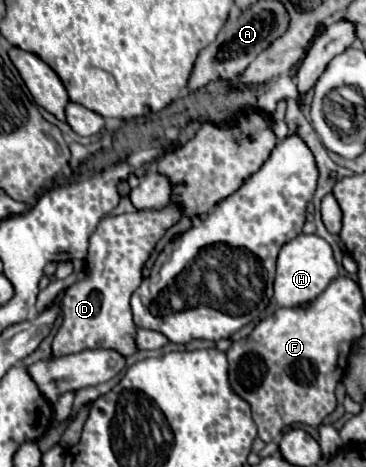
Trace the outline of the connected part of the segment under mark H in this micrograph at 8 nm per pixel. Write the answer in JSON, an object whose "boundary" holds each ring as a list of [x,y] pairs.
{"boundary":[[[298,234],[280,248],[276,262],[276,282],[274,282],[274,300],[278,306],[292,308],[314,300],[324,288],[338,276],[338,264],[334,260],[330,244],[318,234]]]}

